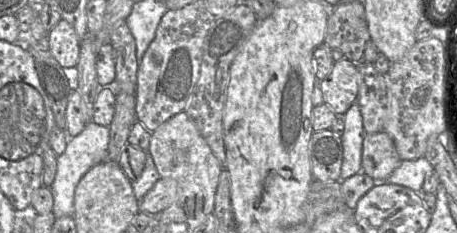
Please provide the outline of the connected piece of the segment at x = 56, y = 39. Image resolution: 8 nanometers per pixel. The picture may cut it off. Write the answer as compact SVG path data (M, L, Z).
M63 19L48 33L49 51L62 68L77 65L80 42L72 25Z

